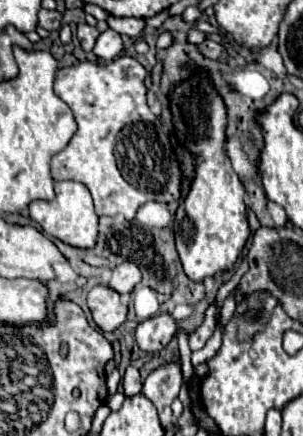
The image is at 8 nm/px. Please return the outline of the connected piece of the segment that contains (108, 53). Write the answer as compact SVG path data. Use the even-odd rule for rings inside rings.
M113 29L103 31L103 33L97 37L97 43L95 43L95 49L93 49L93 53L95 53L99 59L105 59L105 61L115 59L121 51L123 51L121 35L119 35L117 31L113 31Z

